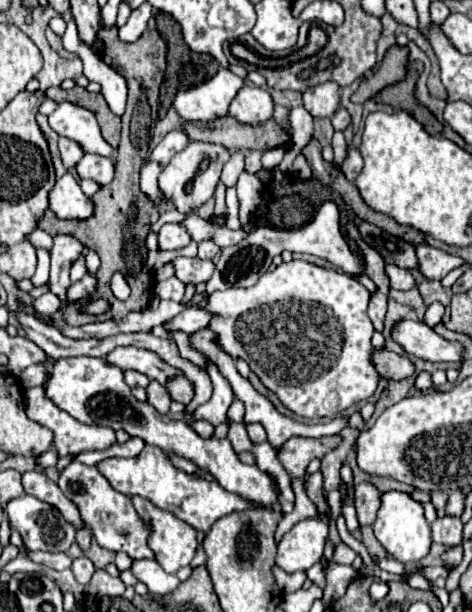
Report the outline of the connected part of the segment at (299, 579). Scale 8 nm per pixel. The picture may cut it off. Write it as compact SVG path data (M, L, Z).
M274 566L274 576L276 576L276 584L280 586L280 590L282 590L284 594L300 590L302 584L306 582L306 572L286 574L286 572L280 572L280 568L276 568L276 566Z

